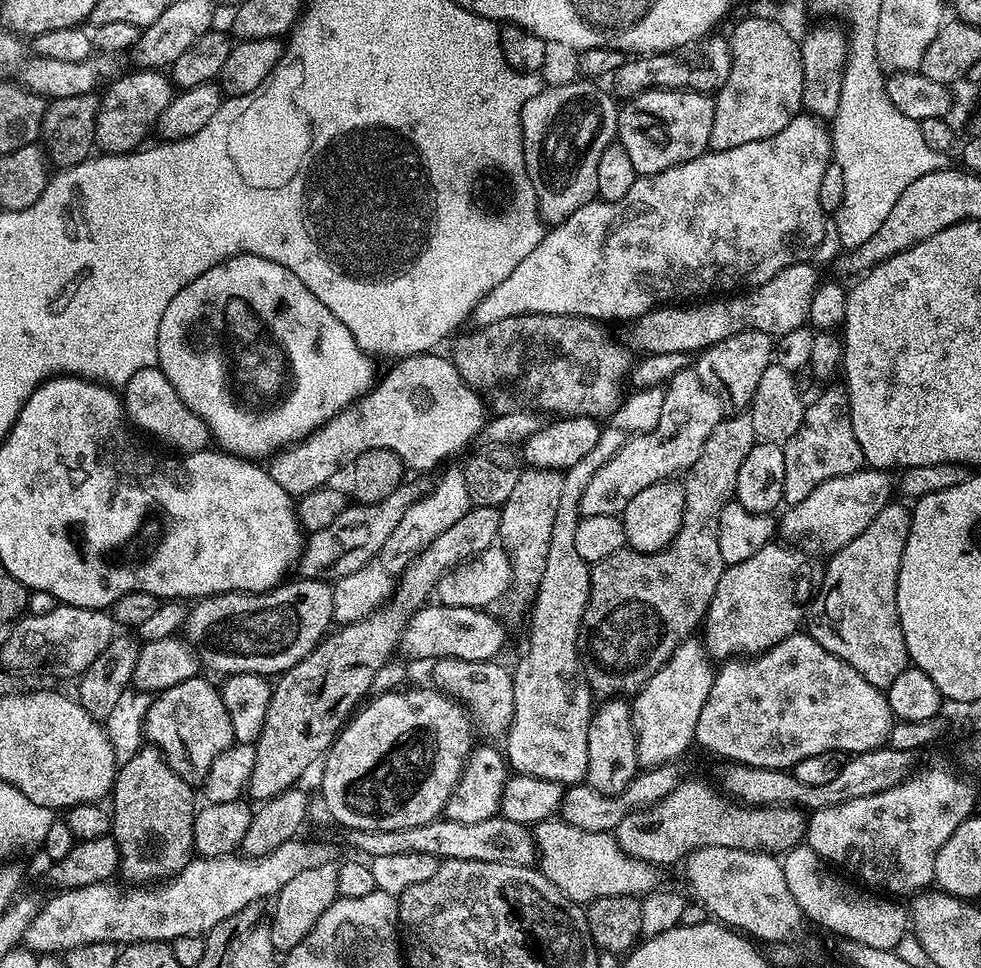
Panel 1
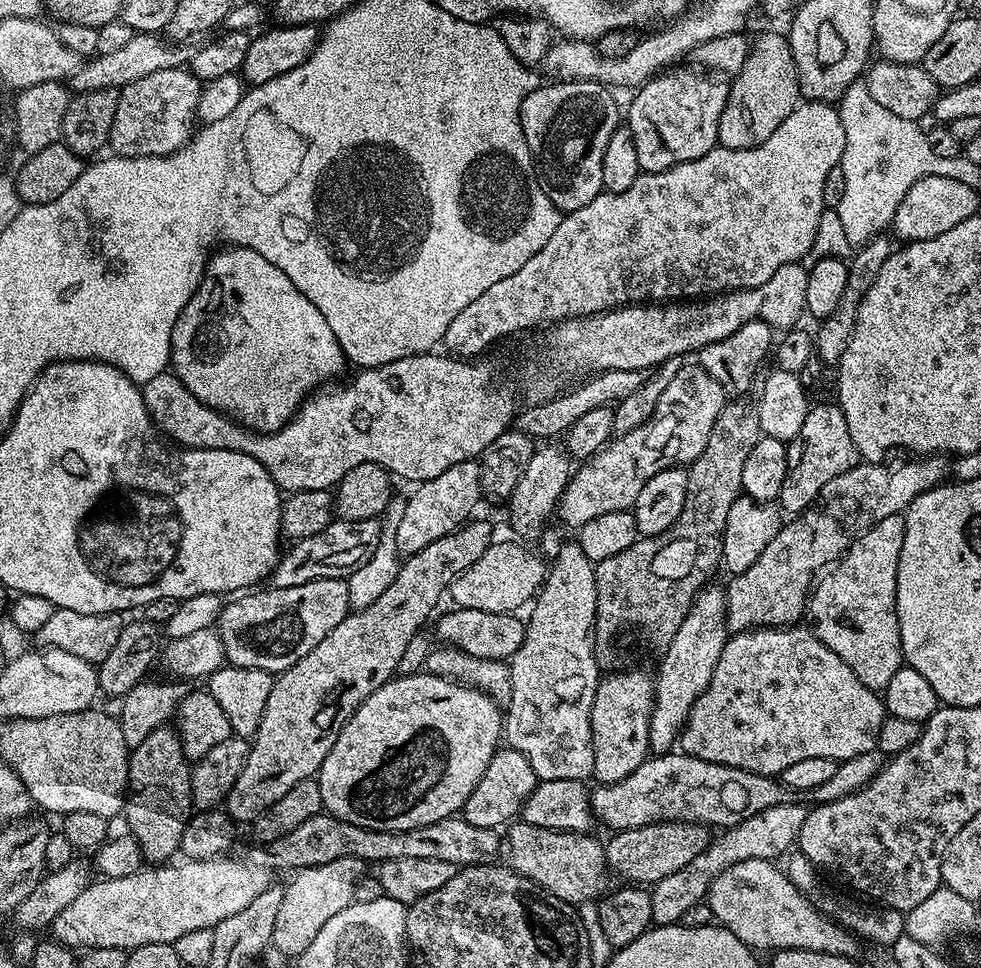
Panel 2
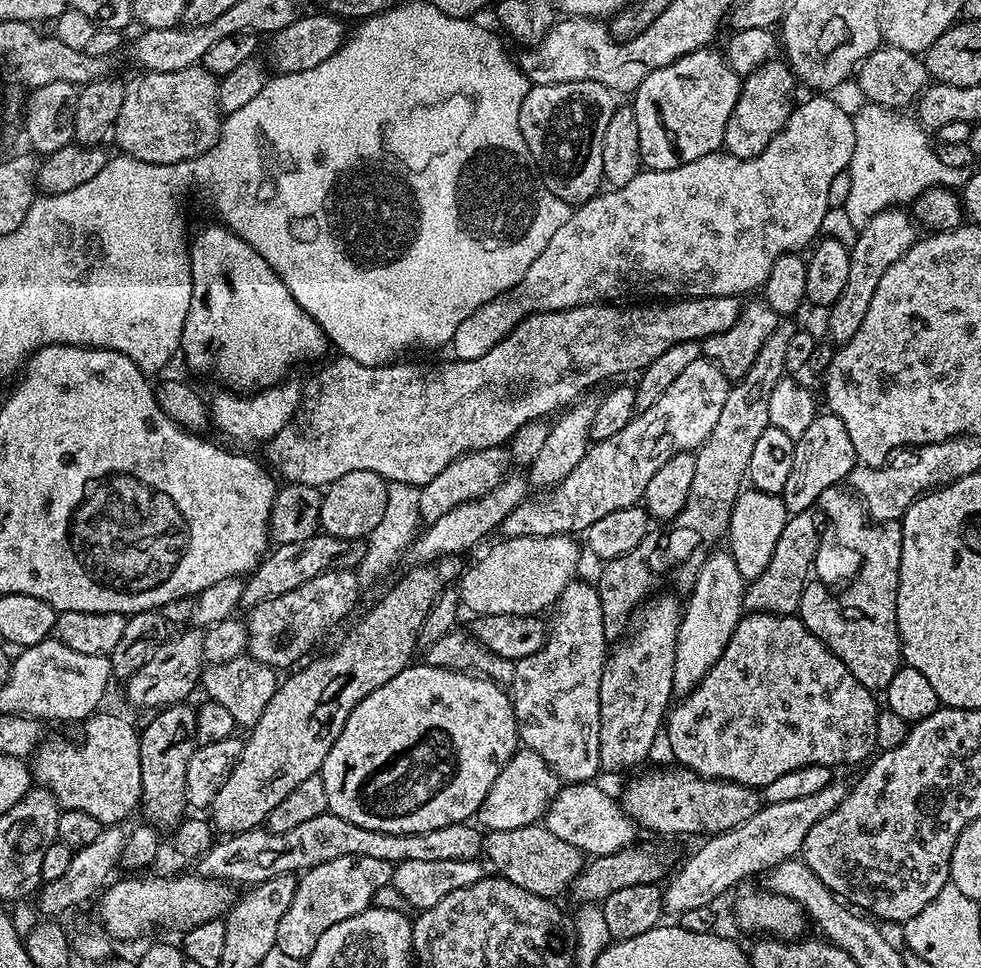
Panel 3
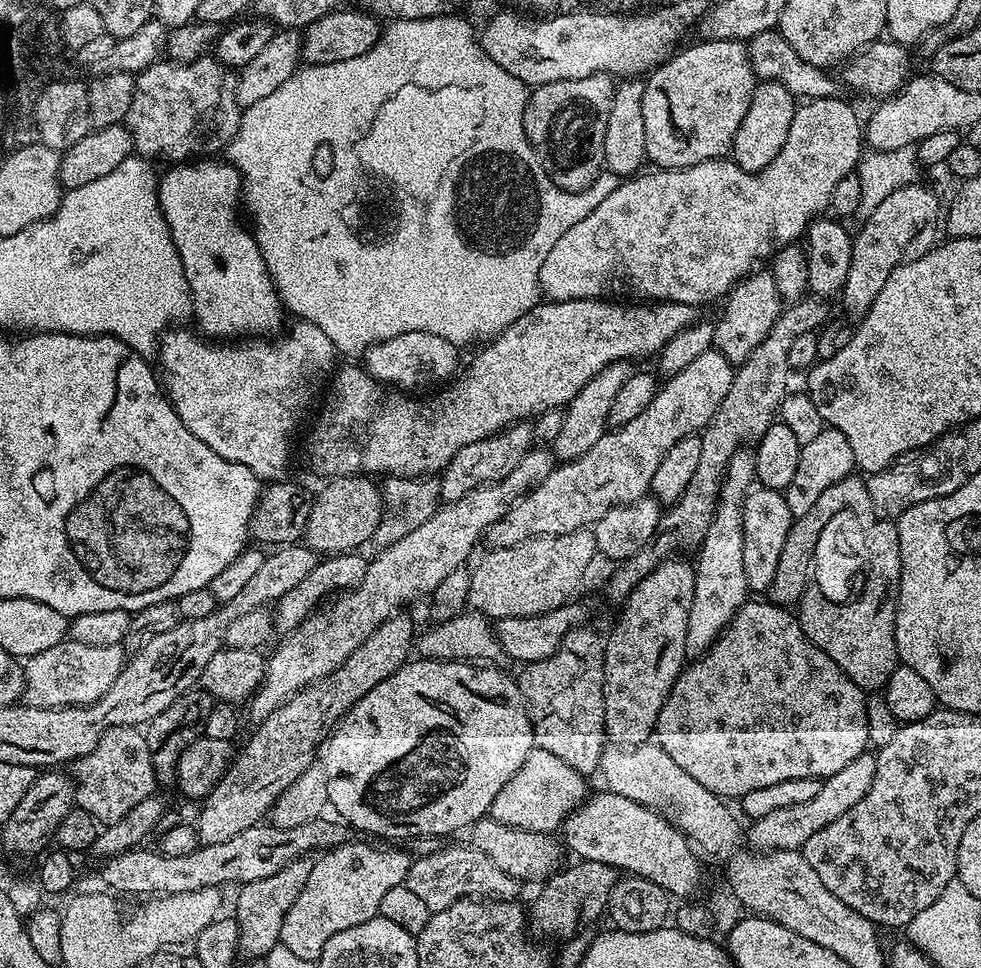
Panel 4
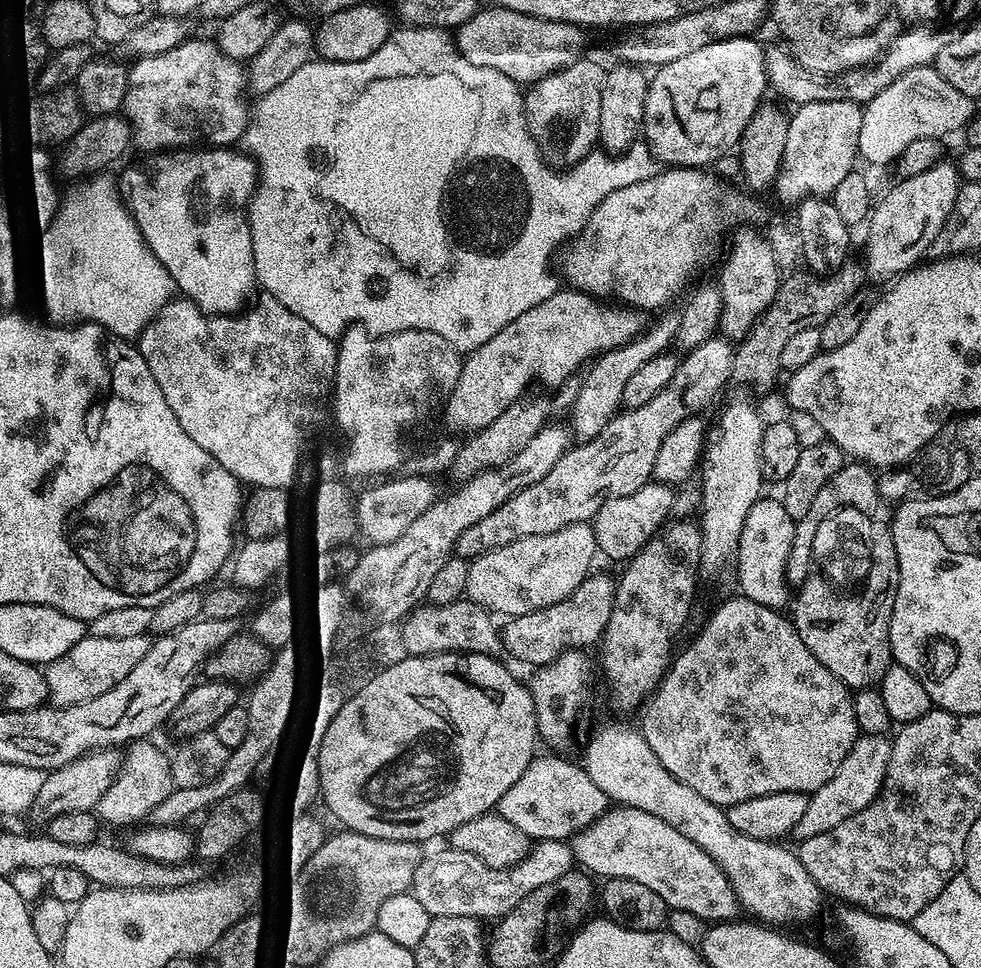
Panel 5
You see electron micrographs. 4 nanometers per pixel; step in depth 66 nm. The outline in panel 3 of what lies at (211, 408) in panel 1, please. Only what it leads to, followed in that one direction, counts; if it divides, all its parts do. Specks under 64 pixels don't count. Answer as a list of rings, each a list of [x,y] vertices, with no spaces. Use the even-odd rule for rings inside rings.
[[[213,222],[209,228],[201,230],[190,240],[192,258],[192,297],[186,322],[182,326],[179,355],[196,372],[202,375],[217,376],[228,390],[252,390],[271,388],[289,375],[292,364],[312,360],[324,351],[329,351],[330,341],[324,335],[318,322],[294,302],[290,290],[278,278],[278,274],[242,238],[238,238],[225,225]]]

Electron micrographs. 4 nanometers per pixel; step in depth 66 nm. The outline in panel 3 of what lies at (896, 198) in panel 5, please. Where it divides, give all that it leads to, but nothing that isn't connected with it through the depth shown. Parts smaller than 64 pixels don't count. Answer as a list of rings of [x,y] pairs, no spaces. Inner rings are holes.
[[[897,206],[879,212],[855,233],[856,241],[851,241],[850,244],[849,277],[846,278],[845,289],[842,290],[837,302],[831,305],[826,314],[828,316],[826,326],[829,334],[827,337],[835,345],[843,346],[850,338],[854,338],[854,334],[858,332],[858,327],[866,316],[867,307],[874,298],[875,287],[878,286],[879,279],[886,274],[886,270],[898,258],[902,258],[902,254],[906,254],[906,250],[910,250],[916,244],[918,239],[917,221],[909,213],[908,217],[904,211],[903,207]]]

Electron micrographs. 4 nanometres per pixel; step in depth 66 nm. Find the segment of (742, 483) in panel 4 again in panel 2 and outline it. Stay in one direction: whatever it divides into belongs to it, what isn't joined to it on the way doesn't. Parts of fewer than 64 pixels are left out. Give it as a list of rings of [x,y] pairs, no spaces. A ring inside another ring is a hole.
[[[705,585],[695,596],[686,618],[662,654],[659,670],[656,670],[656,696],[649,740],[649,747],[655,753],[669,751],[675,745],[690,709],[709,685],[714,666],[729,638],[725,622],[725,589],[714,585]]]

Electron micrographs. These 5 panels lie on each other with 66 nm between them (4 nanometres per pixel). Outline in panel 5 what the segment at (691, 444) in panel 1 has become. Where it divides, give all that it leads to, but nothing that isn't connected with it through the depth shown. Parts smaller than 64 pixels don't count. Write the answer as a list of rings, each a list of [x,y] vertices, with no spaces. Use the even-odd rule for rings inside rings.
[[[723,338],[707,340],[702,342],[702,346],[685,351],[684,360],[682,356],[674,370],[674,378],[670,378],[668,385],[658,394],[654,394],[654,398],[650,398],[646,406],[621,411],[609,422],[606,430],[598,434],[598,438],[569,447],[568,452],[562,454],[562,458],[558,458],[554,470],[550,470],[550,474],[542,478],[542,482],[534,482],[534,486],[526,486],[526,490],[518,490],[518,494],[514,494],[514,498],[504,502],[494,514],[470,526],[470,530],[466,530],[466,534],[462,534],[462,538],[456,543],[455,553],[459,557],[475,558],[499,548],[508,548],[510,542],[533,540],[538,534],[554,534],[571,524],[586,524],[598,514],[602,502],[610,498],[622,498],[626,494],[634,494],[634,490],[638,490],[653,479],[654,460],[658,458],[658,452],[662,450],[662,442],[666,442],[666,436],[682,421],[689,420],[692,416],[700,416],[703,408],[710,407],[715,402],[716,395],[724,387],[729,387],[734,366],[733,351],[733,345]]]

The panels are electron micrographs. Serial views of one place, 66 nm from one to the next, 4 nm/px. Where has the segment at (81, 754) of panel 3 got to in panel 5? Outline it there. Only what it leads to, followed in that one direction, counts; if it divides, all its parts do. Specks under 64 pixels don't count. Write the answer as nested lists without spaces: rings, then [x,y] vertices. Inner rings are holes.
[[[145,738],[133,740],[127,745],[128,753],[122,756],[122,767],[113,775],[108,789],[102,793],[94,807],[96,815],[105,825],[132,824],[136,819],[140,820],[149,808],[154,807],[174,789],[174,773],[169,757],[163,756],[152,742]]]

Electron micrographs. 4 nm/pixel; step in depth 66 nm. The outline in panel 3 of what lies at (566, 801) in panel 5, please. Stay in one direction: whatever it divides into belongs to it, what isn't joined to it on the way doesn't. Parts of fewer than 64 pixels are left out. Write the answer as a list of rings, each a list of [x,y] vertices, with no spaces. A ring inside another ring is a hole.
[[[521,747],[512,755],[508,765],[498,774],[498,778],[494,778],[494,786],[490,786],[490,792],[486,794],[486,798],[482,798],[475,819],[479,827],[488,832],[518,830],[522,826],[530,826],[543,821],[550,802],[561,787],[561,781],[544,765],[542,758],[534,754],[534,750]]]

